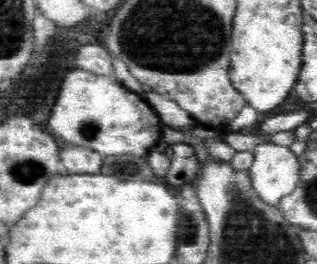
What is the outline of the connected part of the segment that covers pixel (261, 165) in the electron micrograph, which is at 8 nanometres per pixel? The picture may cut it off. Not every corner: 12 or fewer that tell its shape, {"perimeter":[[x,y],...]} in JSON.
{"perimeter":[[288,145],[254,147],[252,189],[277,205],[300,182]]}

